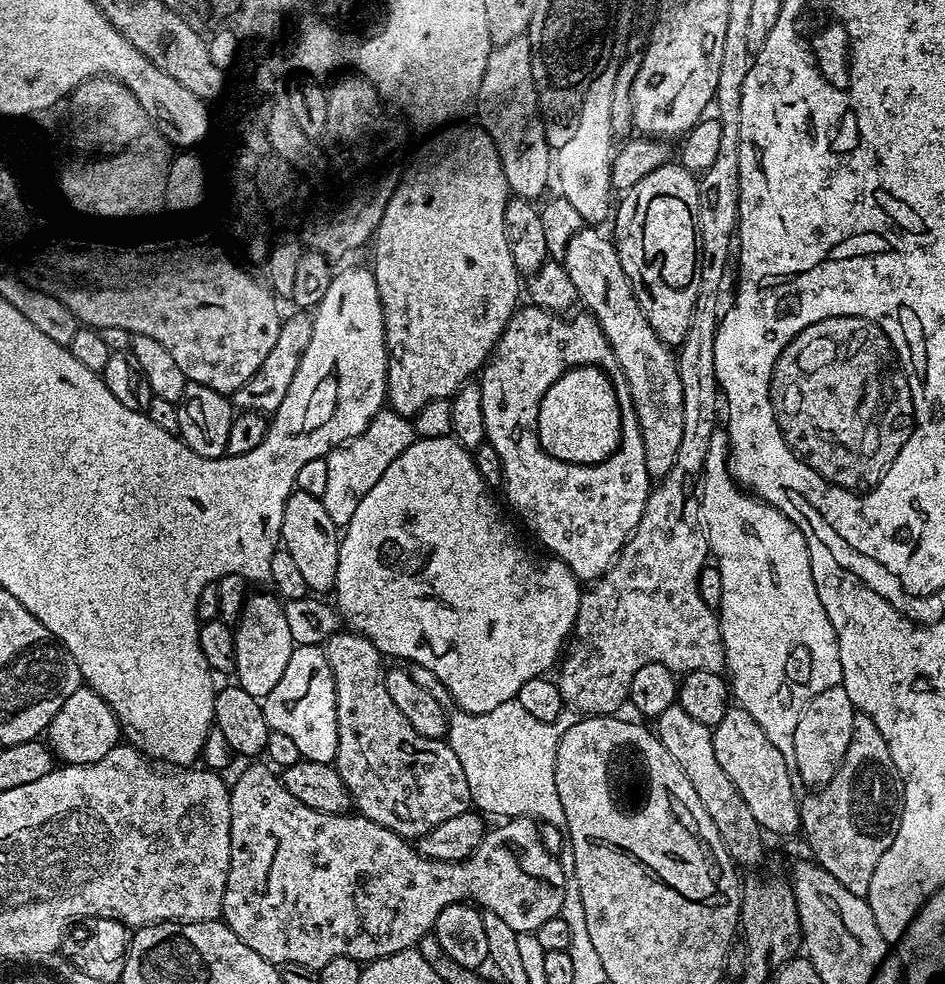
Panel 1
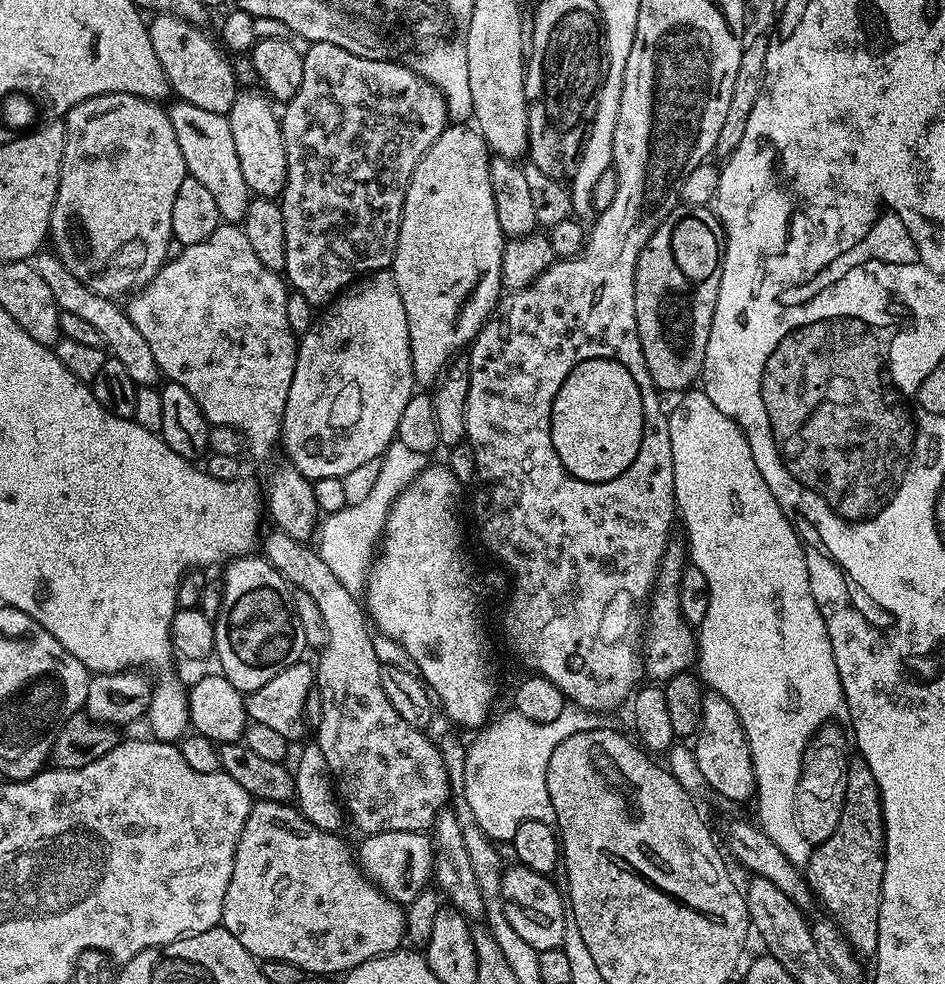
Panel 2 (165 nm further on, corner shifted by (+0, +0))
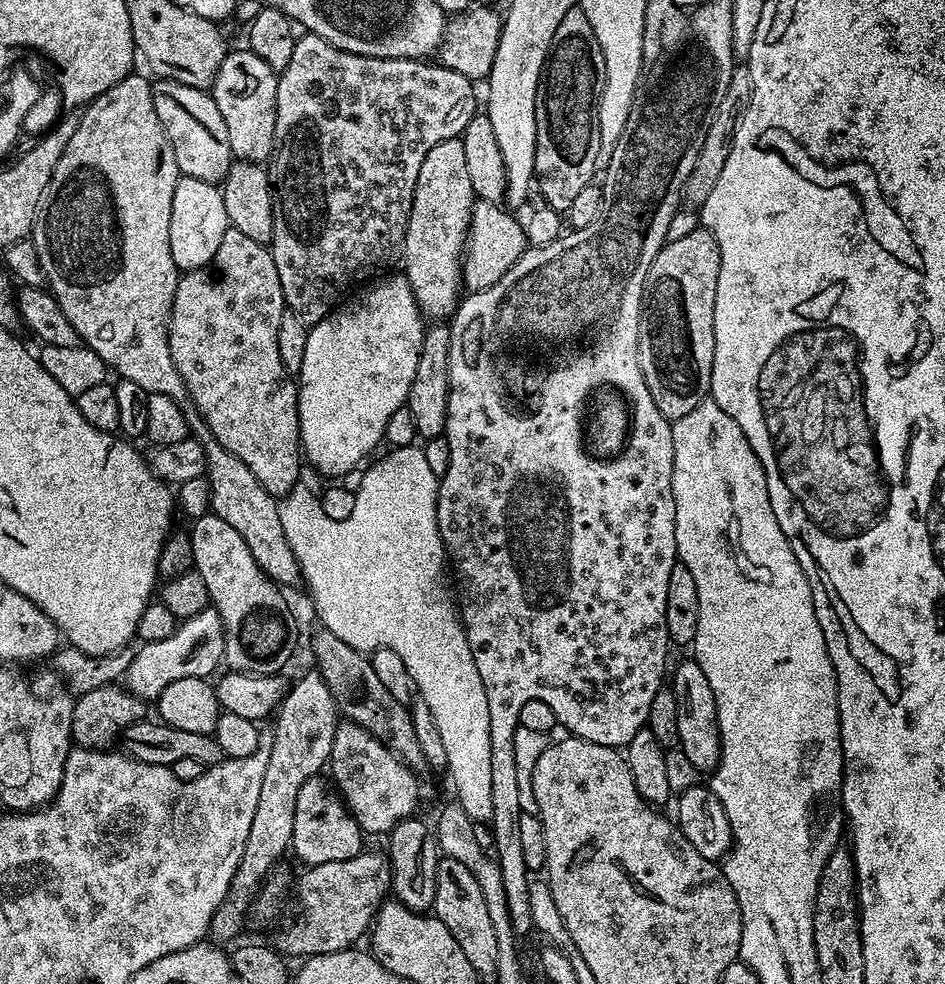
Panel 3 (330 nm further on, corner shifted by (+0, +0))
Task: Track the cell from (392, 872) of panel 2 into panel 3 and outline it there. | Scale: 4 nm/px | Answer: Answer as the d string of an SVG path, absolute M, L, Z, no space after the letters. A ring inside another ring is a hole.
M363 850L346 861L323 862L322 865L305 867L300 881L295 881L294 892L300 895L304 909L270 943L281 956L307 958L325 956L353 947L360 935L371 929L376 910L384 903L392 887L392 868L383 851Z

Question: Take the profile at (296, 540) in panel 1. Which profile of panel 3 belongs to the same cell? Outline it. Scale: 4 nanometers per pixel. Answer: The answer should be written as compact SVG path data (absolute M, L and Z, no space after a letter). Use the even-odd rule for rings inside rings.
M231 226L222 234L222 246L218 246L218 254L204 268L195 268L192 272L181 275L174 302L172 303L172 317L168 323L168 337L170 338L170 354L174 358L174 366L178 366L178 374L182 374L182 382L188 391L191 407L199 412L206 426L212 431L212 436L230 454L234 454L246 466L250 466L250 474L262 482L262 486L271 496L277 498L285 496L294 486L301 483L300 460L302 464L302 449L300 447L300 419L298 418L298 384L282 366L282 358L278 354L278 322L282 322L282 314L286 311L282 282L278 282L278 266L274 266L271 251L265 245L254 242L246 234L234 230Z

